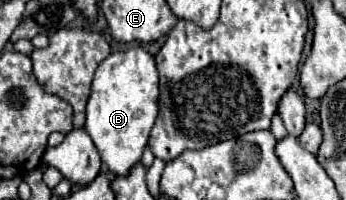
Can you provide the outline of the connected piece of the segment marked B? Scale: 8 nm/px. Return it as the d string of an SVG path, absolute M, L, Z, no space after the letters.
M140 45L112 53L98 65L86 105L84 129L92 137L100 159L110 173L126 177L140 161L158 115L158 95L158 71L154 57Z

